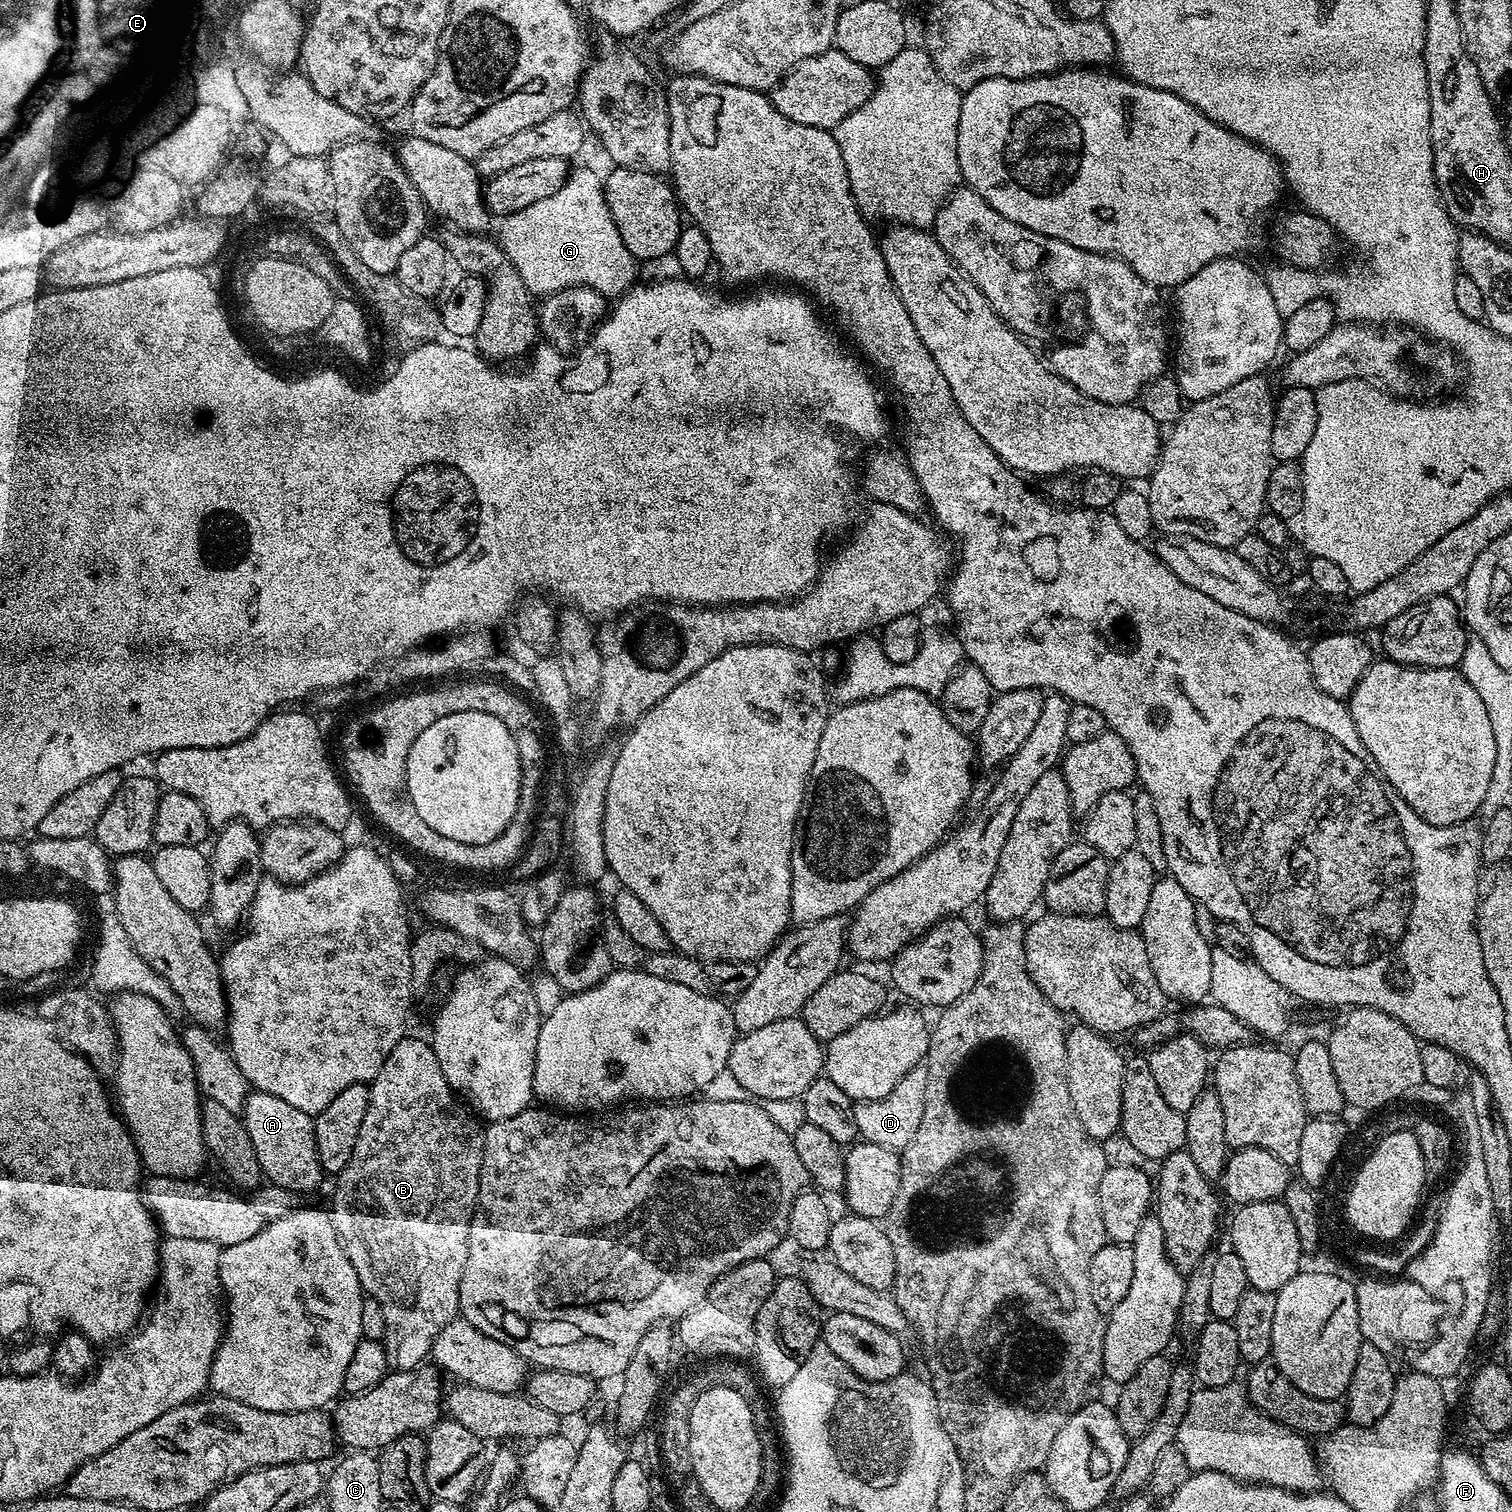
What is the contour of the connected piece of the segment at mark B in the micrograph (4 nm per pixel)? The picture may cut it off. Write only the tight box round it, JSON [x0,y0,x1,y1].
[330,1038,484,1370]

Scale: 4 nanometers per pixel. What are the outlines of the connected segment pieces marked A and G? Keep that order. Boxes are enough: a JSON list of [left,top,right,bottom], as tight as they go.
[[242,1090,326,1194],[499,168,638,298]]

